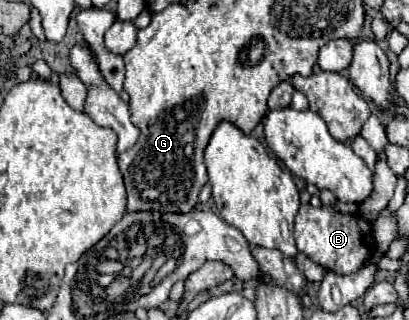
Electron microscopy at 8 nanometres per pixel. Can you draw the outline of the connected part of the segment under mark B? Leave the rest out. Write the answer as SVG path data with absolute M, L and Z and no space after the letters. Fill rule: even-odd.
M303 204L295 218L293 236L299 252L341 276L357 272L375 254L371 222L365 220L361 214L341 214L335 210L335 206L321 204L319 208L313 208L311 204Z

